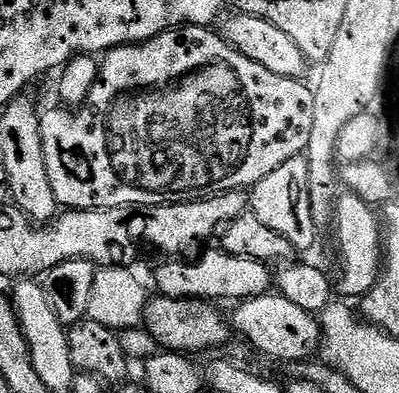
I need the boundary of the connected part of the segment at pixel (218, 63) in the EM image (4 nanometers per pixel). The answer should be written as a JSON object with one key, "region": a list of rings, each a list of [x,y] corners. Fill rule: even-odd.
{"region":[[[181,25],[167,29],[157,37],[143,41],[140,45],[123,45],[110,49],[99,62],[100,74],[84,104],[75,111],[68,107],[44,109],[40,115],[42,151],[46,151],[46,175],[50,175],[50,187],[54,187],[57,206],[73,209],[117,209],[127,205],[173,205],[183,201],[198,201],[201,197],[214,197],[218,193],[229,193],[235,189],[244,191],[257,185],[270,171],[278,171],[282,163],[301,156],[310,143],[310,131],[314,128],[314,92],[307,89],[304,81],[286,79],[286,75],[274,75],[266,71],[254,59],[246,59],[234,47],[224,42],[219,32],[202,25]]]}

